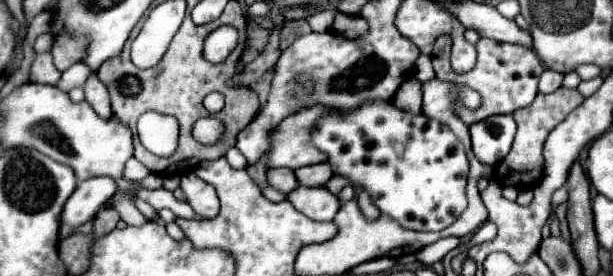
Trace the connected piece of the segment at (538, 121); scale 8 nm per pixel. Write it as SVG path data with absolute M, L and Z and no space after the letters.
M559 88L553 94L537 94L537 98L533 100L533 104L517 110L513 114L515 122L517 122L517 134L515 134L515 142L511 152L503 158L503 162L499 162L493 170L493 176L497 178L499 184L503 186L513 186L517 190L531 190L541 182L543 176L543 144L549 136L549 132L567 118L567 114L571 110L575 110L577 106L583 104L583 96L577 90L569 90L569 88Z

